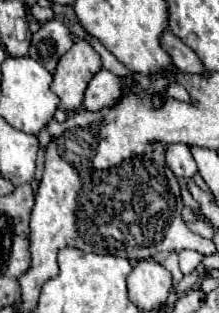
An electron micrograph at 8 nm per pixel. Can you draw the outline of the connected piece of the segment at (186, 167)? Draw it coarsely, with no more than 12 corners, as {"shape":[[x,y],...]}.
{"shape":[[183,143],[165,147],[165,161],[179,179],[191,179],[197,165]]}

